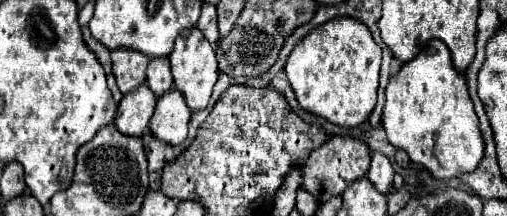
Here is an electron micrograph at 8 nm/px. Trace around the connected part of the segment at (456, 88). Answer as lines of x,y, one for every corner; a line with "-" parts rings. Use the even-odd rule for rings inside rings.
430,40
414,60
406,62
400,72
390,78
386,86
382,126
394,148
404,150
414,164
424,166
438,180
450,180
464,172
472,172
484,156
484,140
478,128
478,116
466,92
464,76
452,66
450,50
442,40

